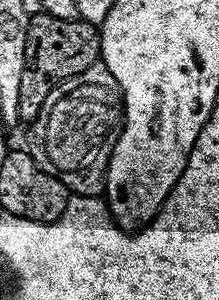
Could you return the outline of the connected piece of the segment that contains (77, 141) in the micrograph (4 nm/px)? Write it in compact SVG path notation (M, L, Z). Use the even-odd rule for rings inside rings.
M82 81L64 97L47 95L38 115L30 122L32 134L26 148L32 157L54 179L68 188L69 194L100 197L108 175L110 155L124 130L124 99L114 99L102 93L96 85Z

